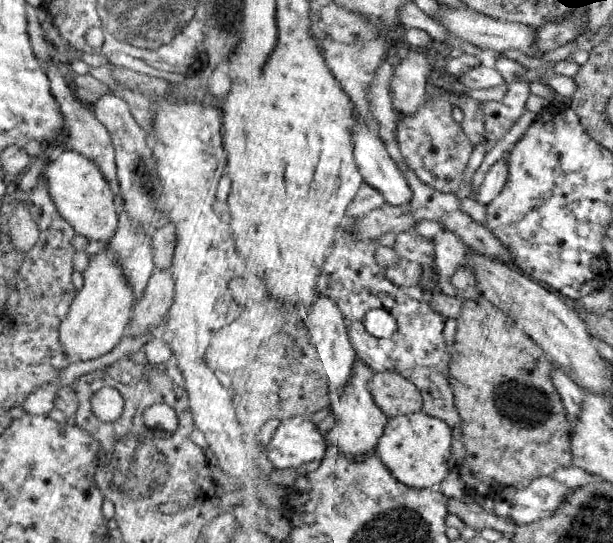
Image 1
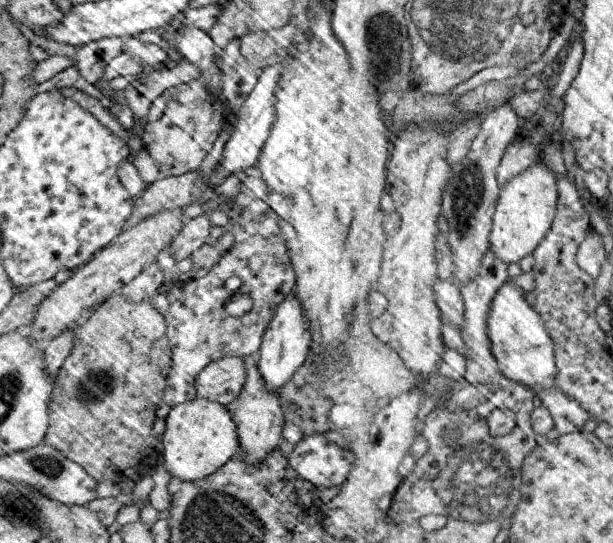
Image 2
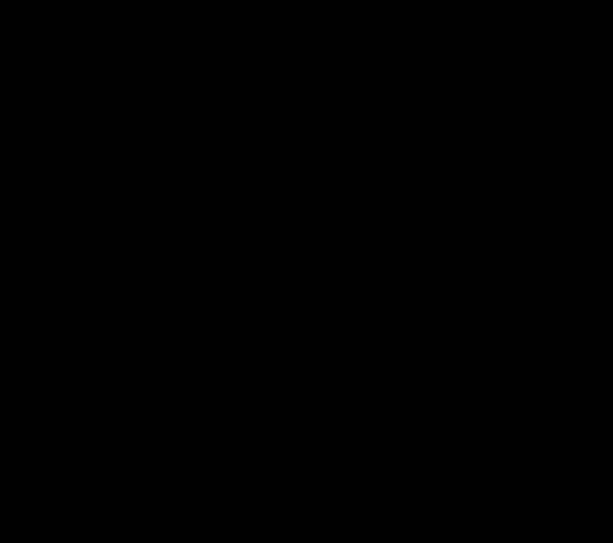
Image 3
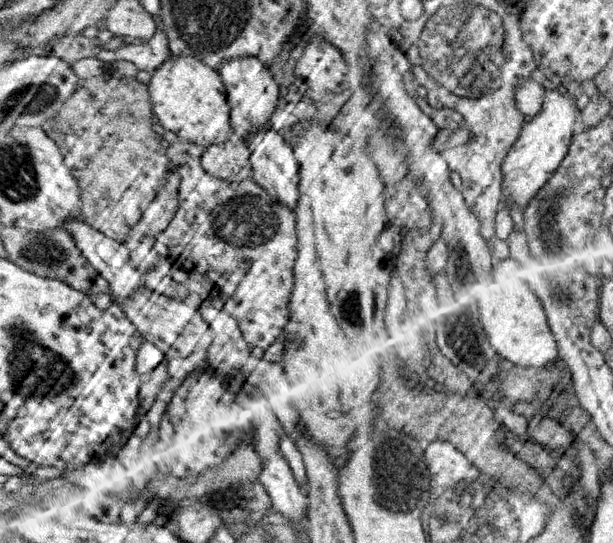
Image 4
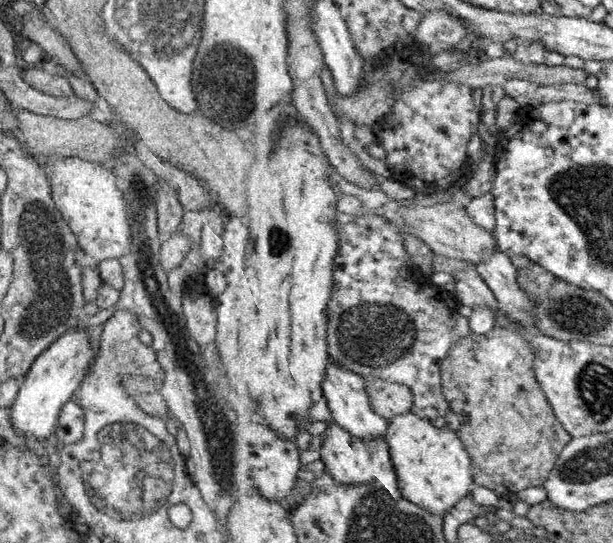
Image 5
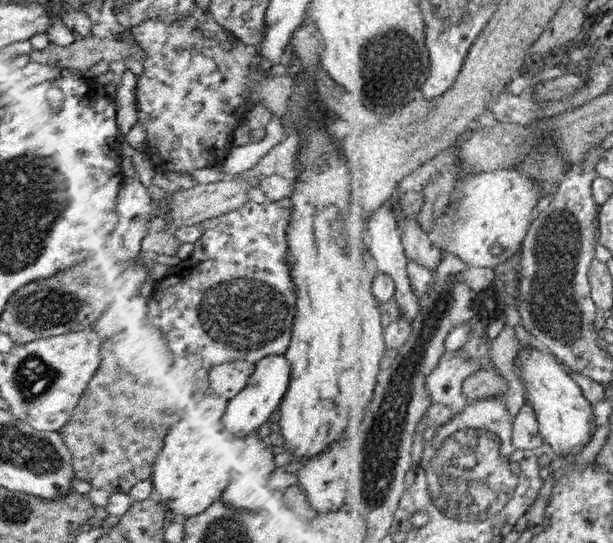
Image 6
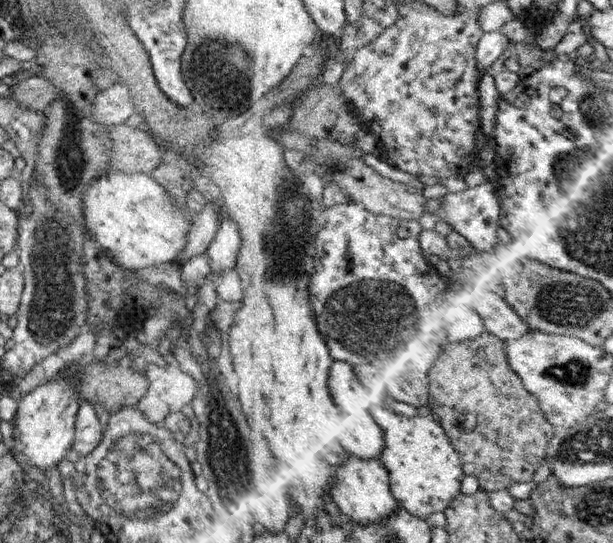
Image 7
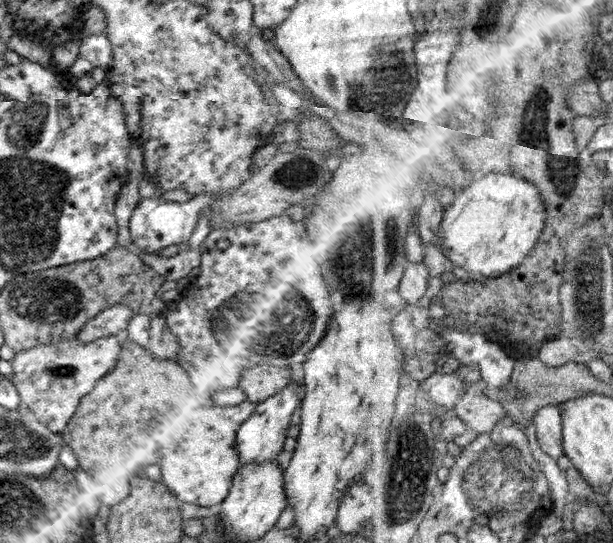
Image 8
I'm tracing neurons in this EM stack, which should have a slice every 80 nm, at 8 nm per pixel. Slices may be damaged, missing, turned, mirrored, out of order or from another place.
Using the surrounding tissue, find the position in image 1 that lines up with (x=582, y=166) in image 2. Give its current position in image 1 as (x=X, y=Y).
(x=28, y=150)

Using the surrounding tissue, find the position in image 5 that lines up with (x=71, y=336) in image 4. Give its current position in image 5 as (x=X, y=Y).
(x=558, y=231)

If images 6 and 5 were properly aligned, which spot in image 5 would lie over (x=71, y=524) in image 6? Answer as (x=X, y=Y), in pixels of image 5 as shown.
(x=555, y=528)

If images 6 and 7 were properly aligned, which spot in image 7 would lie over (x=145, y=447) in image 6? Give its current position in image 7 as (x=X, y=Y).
(x=467, y=444)

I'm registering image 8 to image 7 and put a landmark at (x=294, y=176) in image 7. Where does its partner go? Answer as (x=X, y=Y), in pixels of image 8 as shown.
(x=333, y=187)

